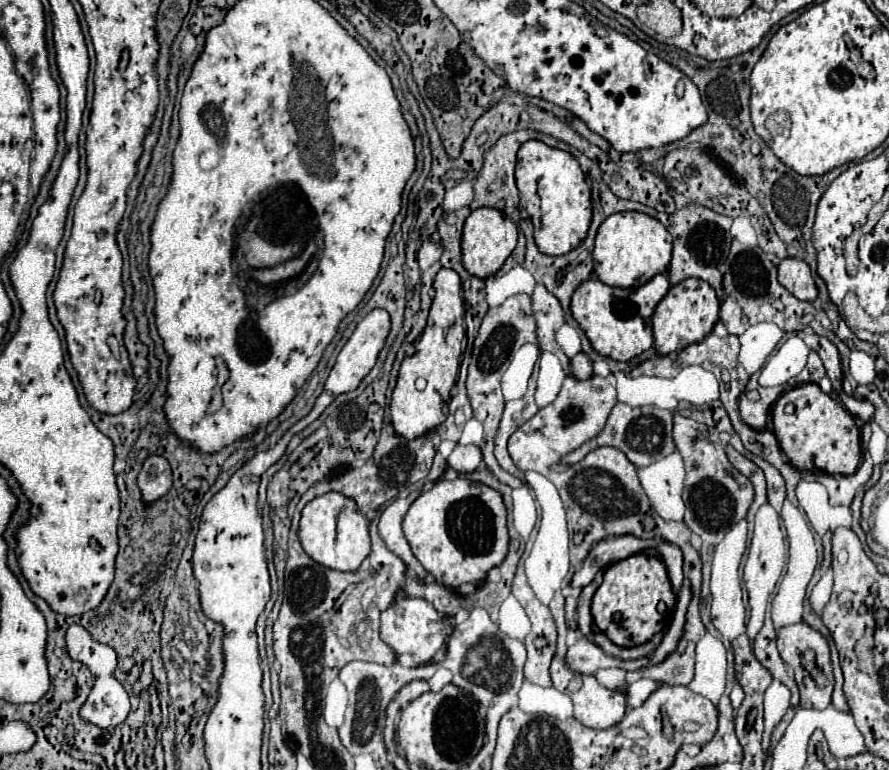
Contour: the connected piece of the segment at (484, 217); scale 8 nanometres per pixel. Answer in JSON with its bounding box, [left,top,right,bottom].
[461,208,517,278]

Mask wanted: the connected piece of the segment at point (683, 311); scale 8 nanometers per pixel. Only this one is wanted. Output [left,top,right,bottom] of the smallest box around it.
[651,278,719,354]

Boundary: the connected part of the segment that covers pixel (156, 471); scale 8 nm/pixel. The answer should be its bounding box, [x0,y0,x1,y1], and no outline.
[139,456,173,504]

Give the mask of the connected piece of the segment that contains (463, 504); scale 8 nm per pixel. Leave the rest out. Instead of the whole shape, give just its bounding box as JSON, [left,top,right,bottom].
[403,478,507,590]

